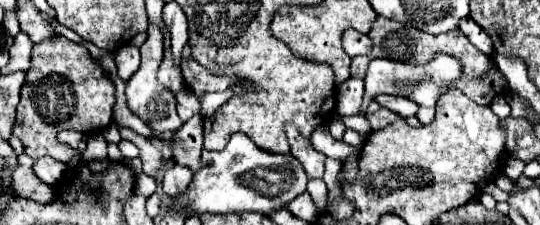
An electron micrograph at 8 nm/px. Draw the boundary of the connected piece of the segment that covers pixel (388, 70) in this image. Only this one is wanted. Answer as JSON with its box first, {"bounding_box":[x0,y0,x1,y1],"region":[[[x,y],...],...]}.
{"bounding_box":[360,54,460,114],"region":[[[438,54],[428,66],[404,66],[400,62],[392,60],[372,60],[364,78],[364,98],[362,98],[362,108],[360,114],[366,114],[368,104],[378,96],[378,94],[394,94],[394,96],[408,96],[420,106],[434,106],[438,100],[438,88],[442,84],[448,84],[460,76],[460,62],[456,58]]]}

